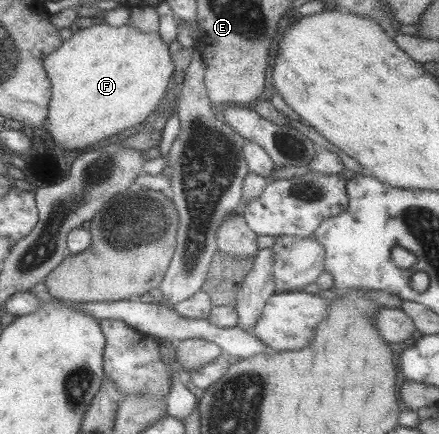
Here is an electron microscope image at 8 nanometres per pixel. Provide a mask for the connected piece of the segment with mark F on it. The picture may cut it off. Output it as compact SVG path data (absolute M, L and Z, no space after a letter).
M107 23L104 24L95 24L88 28L74 28L71 38L62 42L62 45L46 56L46 59L43 61L44 71L51 81L51 98L49 104L49 111L47 115L46 132L50 134L50 137L58 145L62 145L64 149L86 149L88 146L95 144L97 145L100 141L108 139L110 136L118 135L119 133L134 127L142 125L148 117L152 116L152 113L156 113L160 100L163 97L168 97L172 82L174 81L174 73L176 72L174 62L170 57L170 51L168 50L169 46L165 45L164 40L160 37L159 33L142 33L138 31L135 27L130 27L128 24L124 24L120 27L110 26Z

